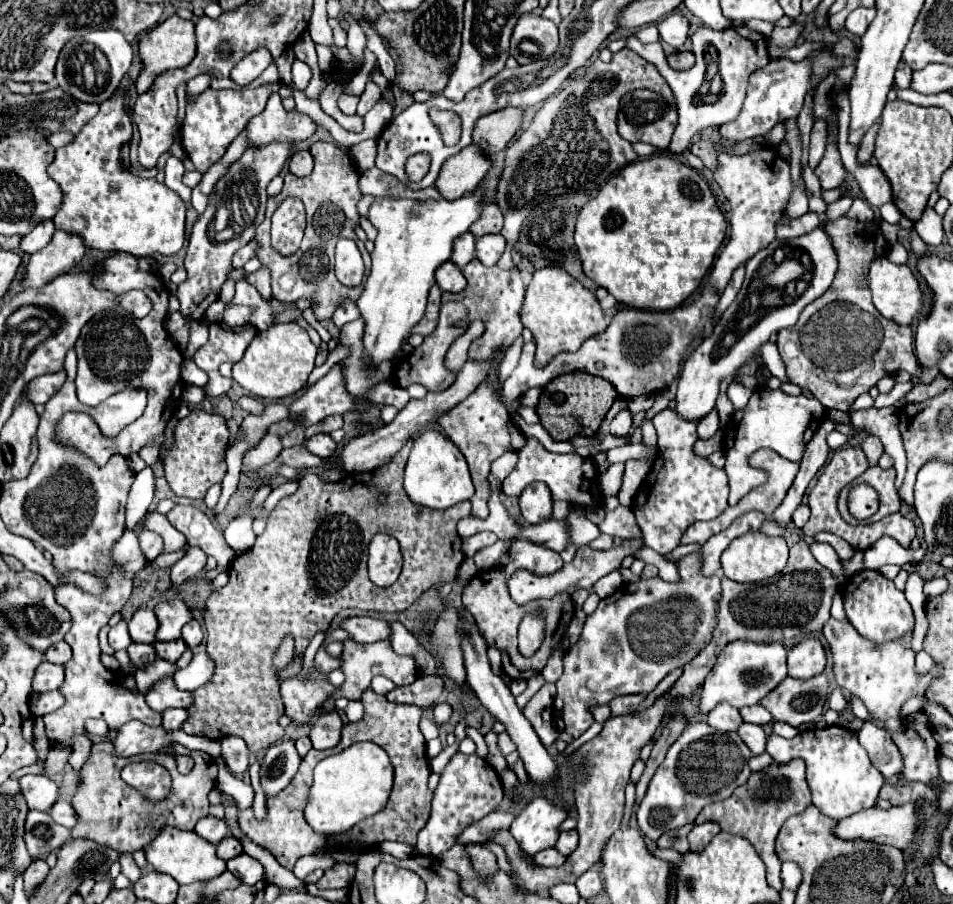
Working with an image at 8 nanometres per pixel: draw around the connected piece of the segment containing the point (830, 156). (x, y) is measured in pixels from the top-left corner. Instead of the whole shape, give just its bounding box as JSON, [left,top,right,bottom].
[817,138,845,188]

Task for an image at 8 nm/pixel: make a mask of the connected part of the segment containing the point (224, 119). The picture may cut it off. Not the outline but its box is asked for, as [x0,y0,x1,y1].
[181,82,281,172]

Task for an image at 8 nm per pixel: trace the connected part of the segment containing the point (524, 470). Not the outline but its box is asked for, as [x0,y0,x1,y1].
[503,438,601,508]

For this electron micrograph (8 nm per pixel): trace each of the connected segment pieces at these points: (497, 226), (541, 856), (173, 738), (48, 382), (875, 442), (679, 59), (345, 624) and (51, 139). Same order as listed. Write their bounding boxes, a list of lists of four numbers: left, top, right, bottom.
[[471,204,503,238],[533,848,565,868],[113,720,221,758],[25,370,67,404],[861,436,883,466],[669,50,695,70],[341,616,389,642],[45,132,73,148]]

